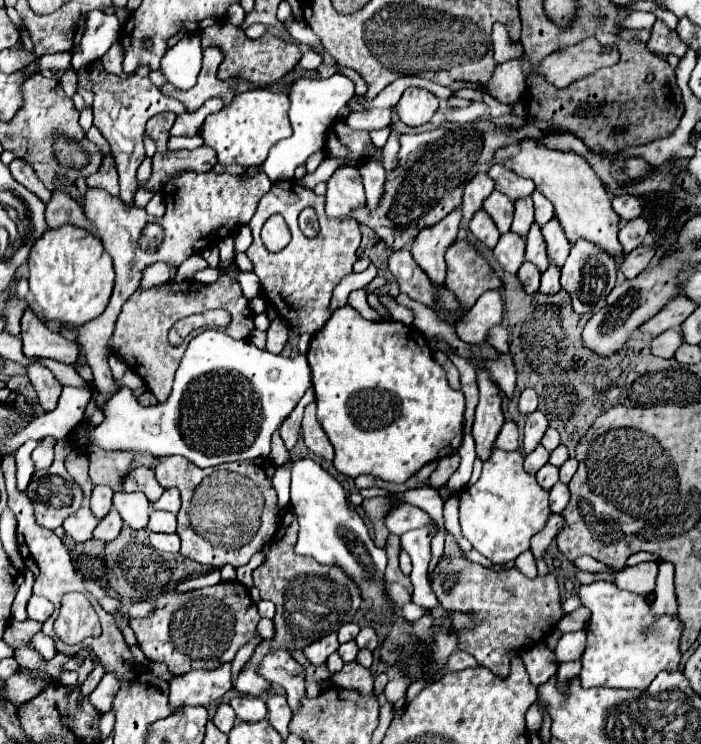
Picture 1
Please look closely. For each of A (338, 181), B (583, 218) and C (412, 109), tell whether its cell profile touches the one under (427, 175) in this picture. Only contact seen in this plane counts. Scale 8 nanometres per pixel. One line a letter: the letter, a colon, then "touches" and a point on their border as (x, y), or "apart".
A: touches (357, 209)
B: touches (526, 139)
C: apart

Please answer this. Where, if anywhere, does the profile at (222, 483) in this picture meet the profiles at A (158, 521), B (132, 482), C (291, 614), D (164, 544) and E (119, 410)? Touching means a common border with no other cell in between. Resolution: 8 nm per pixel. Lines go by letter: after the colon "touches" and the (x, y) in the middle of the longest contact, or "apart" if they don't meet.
A: touches (176, 523)
B: touches (157, 479)
C: touches (276, 527)
D: touches (180, 541)
E: touches (210, 466)

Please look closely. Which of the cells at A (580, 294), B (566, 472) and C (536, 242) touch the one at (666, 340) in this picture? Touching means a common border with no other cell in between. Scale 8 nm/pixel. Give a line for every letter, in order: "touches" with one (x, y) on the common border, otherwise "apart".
A: apart
B: apart
C: apart

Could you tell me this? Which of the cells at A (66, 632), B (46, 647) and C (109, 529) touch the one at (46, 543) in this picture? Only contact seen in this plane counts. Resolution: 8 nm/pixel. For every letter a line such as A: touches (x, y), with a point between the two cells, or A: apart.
A: touches (60, 608)
B: touches (47, 635)
C: apart

